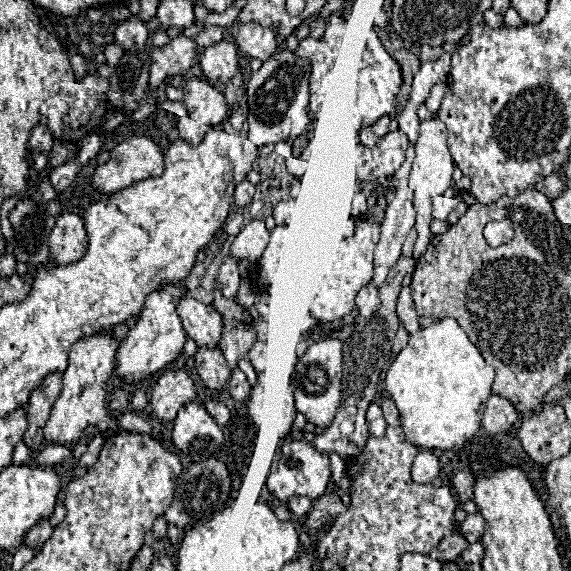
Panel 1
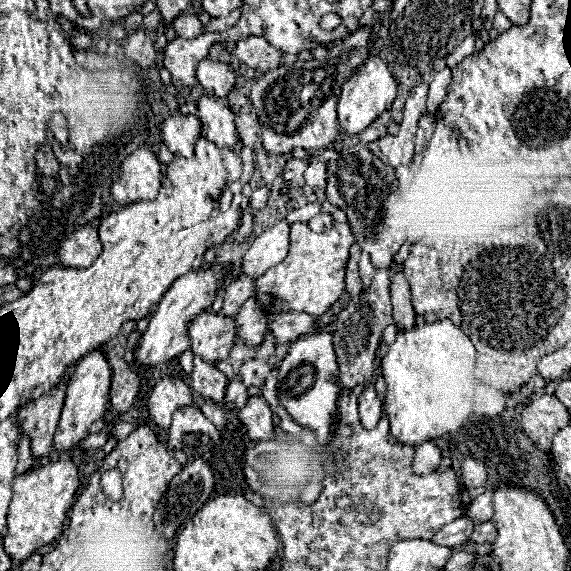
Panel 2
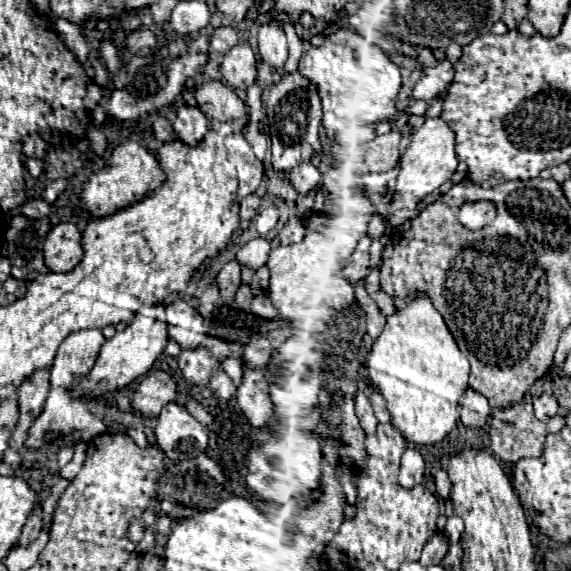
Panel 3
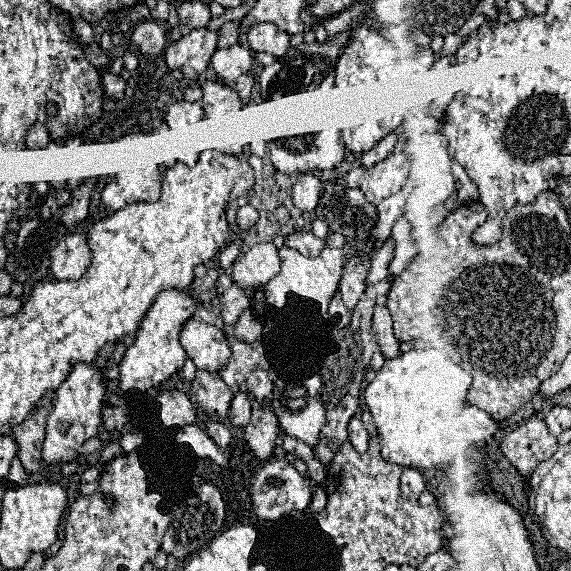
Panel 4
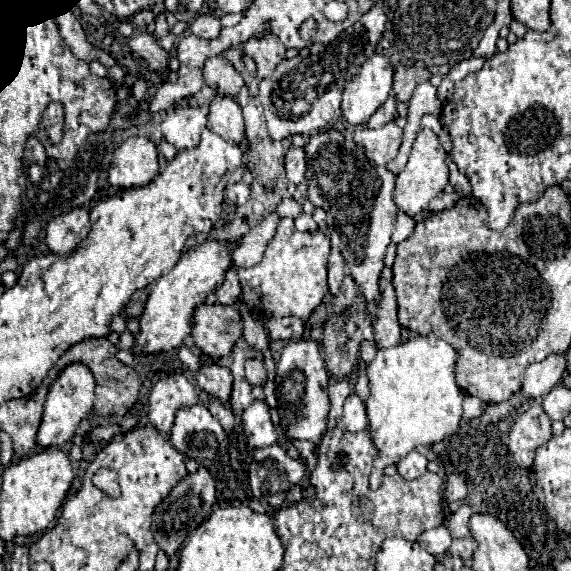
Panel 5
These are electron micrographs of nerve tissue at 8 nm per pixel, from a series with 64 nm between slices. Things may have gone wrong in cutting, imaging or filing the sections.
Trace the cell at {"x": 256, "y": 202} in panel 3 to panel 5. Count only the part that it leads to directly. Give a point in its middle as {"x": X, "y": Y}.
{"x": 239, "y": 193}

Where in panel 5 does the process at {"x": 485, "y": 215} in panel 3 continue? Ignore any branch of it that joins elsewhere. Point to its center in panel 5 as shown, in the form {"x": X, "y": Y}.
{"x": 517, "y": 126}

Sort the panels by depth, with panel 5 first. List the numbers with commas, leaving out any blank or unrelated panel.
5, 2, 4, 1, 3

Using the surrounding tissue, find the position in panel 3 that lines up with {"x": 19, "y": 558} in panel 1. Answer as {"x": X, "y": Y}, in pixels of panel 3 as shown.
{"x": 7, "y": 567}

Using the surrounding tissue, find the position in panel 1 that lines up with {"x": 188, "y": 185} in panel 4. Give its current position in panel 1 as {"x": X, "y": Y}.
{"x": 191, "y": 166}

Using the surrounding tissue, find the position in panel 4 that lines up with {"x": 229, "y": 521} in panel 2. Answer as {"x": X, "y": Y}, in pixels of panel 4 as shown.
{"x": 239, "y": 556}

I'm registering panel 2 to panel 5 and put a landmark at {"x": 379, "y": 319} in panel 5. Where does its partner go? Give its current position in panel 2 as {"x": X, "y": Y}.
{"x": 398, "y": 311}

